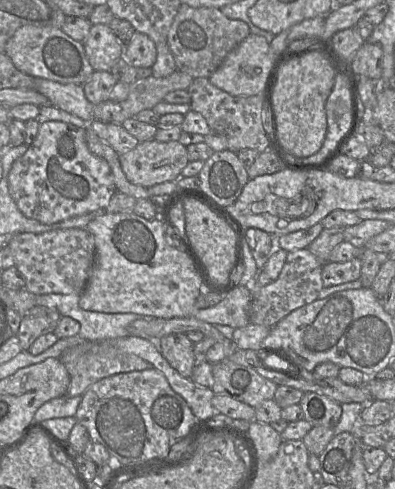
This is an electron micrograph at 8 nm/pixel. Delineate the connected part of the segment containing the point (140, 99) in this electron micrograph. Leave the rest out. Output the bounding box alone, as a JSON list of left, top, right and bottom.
[110,70,194,124]

